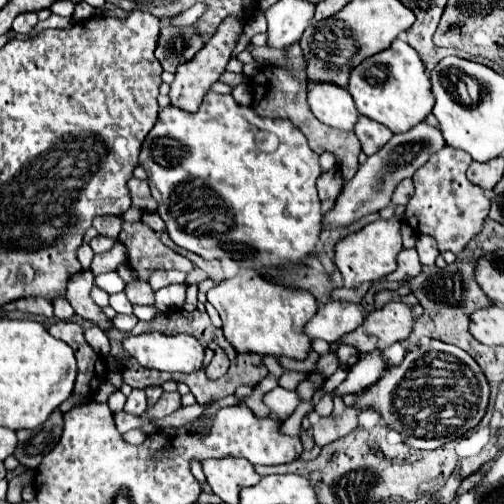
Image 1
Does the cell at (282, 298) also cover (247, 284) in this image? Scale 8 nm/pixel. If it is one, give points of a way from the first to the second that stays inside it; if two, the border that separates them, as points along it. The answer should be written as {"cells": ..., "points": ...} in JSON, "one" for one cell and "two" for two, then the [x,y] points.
{"cells":"one","points":[[265,290]]}

